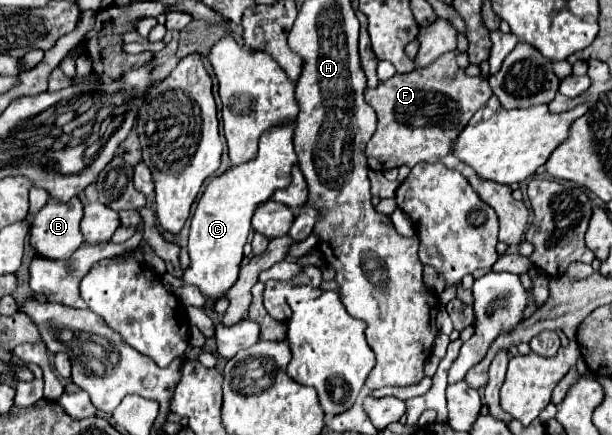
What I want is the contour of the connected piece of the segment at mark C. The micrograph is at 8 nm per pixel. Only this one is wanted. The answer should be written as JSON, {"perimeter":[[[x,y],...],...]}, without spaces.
{"perimeter":[[[283,122],[275,128],[269,128],[259,140],[259,152],[253,160],[231,166],[223,174],[215,176],[191,218],[189,232],[189,256],[191,266],[185,270],[183,278],[177,278],[168,272],[161,278],[163,285],[173,291],[185,284],[199,286],[205,296],[221,298],[235,282],[239,266],[243,260],[243,246],[251,232],[251,218],[259,204],[271,200],[277,190],[283,190],[291,184],[291,168],[297,164],[297,152],[293,146],[295,122]]]}

